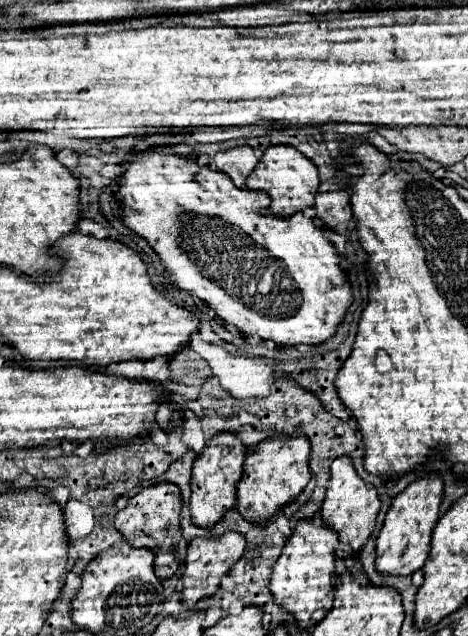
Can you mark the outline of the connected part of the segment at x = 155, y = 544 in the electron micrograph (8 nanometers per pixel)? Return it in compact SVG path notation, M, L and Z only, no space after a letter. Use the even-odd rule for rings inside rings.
M158 483L142 489L138 495L128 499L128 505L120 509L114 519L114 527L124 535L130 547L136 549L144 547L156 555L154 569L158 579L170 579L180 565L180 557L178 557L178 543L182 539L180 511L182 511L180 489L172 483Z

